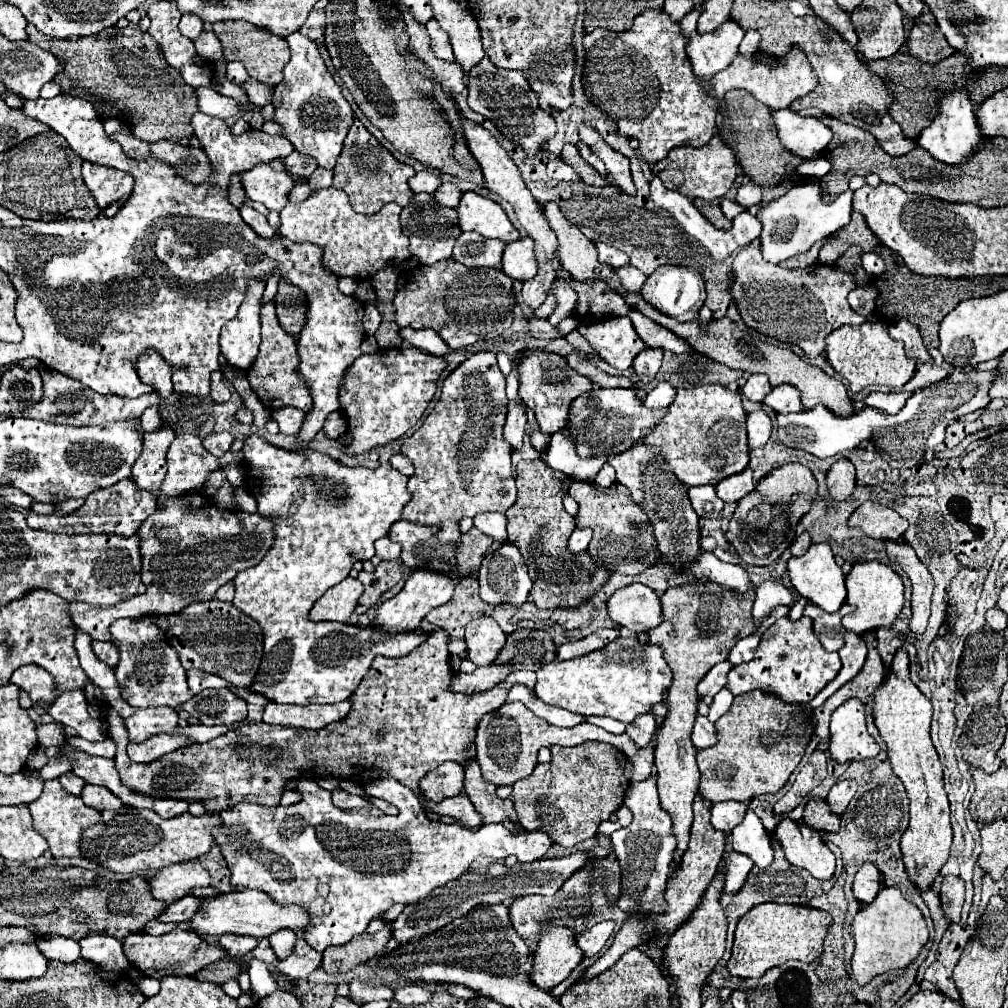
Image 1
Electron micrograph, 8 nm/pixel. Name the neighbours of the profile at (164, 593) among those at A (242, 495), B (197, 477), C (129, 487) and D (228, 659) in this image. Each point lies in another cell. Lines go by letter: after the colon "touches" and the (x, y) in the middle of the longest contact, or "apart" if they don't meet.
A: touches (247, 511)
B: touches (171, 498)
C: touches (144, 521)
D: touches (182, 609)

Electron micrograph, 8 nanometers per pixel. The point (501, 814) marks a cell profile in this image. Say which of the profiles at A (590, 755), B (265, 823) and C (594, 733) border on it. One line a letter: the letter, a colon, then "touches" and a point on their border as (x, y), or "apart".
A: touches (515, 813)
B: touches (504, 826)
C: touches (482, 775)

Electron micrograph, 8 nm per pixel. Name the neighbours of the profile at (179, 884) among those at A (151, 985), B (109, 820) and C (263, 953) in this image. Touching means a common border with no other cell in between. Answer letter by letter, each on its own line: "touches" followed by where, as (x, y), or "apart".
A: apart
B: touches (177, 863)
C: apart

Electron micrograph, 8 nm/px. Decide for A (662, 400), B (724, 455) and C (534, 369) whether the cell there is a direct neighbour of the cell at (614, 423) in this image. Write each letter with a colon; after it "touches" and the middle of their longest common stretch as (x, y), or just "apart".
A: touches (650, 407)
B: touches (657, 425)
C: touches (571, 404)

